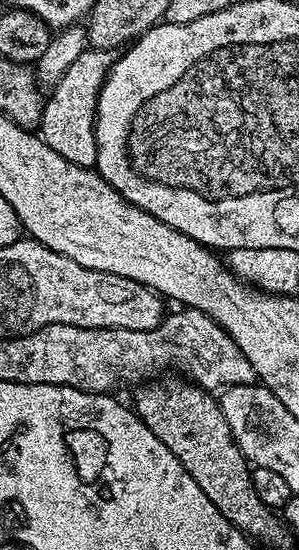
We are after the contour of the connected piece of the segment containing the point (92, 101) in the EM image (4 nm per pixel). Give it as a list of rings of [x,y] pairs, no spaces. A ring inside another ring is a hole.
[[[91,48],[86,51],[64,70],[60,82],[56,82],[49,89],[42,106],[42,120],[37,126],[42,140],[60,158],[68,158],[68,162],[76,162],[76,166],[94,168],[98,163],[96,150],[96,114],[98,113],[98,99],[100,90],[106,81],[106,75],[113,68],[116,52],[113,48]]]

